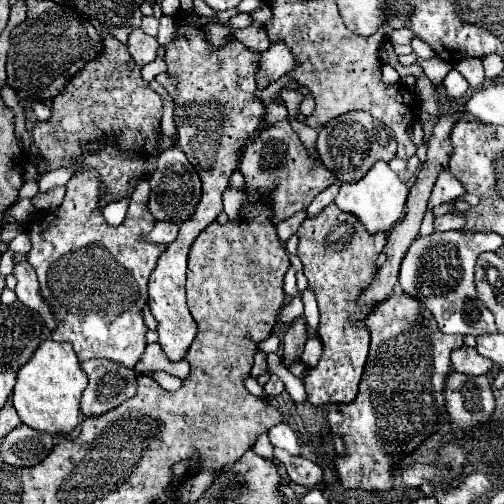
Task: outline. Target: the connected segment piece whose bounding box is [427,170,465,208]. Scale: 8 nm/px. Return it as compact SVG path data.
M443 170L437 178L437 184L431 192L431 198L427 202L427 208L435 208L439 204L447 204L459 196L465 194L465 188L449 174L449 170Z

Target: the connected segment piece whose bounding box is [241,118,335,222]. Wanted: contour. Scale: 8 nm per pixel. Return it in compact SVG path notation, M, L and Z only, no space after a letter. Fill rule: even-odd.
M289 118L283 122L277 122L275 126L267 128L257 140L253 140L243 154L241 172L247 180L247 198L251 202L257 202L261 198L271 198L271 206L275 212L275 222L287 220L299 210L305 210L313 198L323 192L327 186L335 182L335 176L323 168L321 162L313 162L293 132Z

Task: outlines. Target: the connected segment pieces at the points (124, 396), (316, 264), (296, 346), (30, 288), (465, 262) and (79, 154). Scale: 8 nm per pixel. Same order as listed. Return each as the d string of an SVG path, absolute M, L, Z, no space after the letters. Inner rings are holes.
M85 360L81 362L81 370L89 378L81 398L81 414L87 418L101 416L135 396L137 372L123 364L111 360Z
M329 204L315 216L309 216L299 228L297 236L297 256L303 262L309 290L313 290L319 304L319 340L323 344L323 354L317 366L309 368L307 376L303 378L307 400L311 404L347 404L357 396L359 380L369 352L371 336L365 326L365 318L377 308L359 306L357 300L371 286L377 274L375 260L387 244L387 234L381 232L377 236L367 236L363 224L359 224L355 216L341 212L335 204Z
M299 316L291 322L283 336L283 356L285 356L285 366L289 368L295 360L299 360L299 354L303 352L303 346L307 342L305 334L305 318Z
M21 262L21 264L15 264L15 278L17 278L17 288L15 288L15 294L19 298L19 302L23 302L27 308L35 310L45 326L53 332L55 330L55 318L41 294L41 288L39 288L39 282L37 282L37 274L35 270L29 266L29 262Z
M463 230L433 232L429 236L419 236L407 250L401 262L401 290L419 300L435 318L439 332L443 334L493 334L497 332L495 320L487 308L477 300L473 266L481 252L499 250L503 238L499 234L473 234Z
M107 36L103 40L103 48L103 56L85 64L67 88L55 96L51 118L47 122L39 122L33 130L35 146L45 160L47 172L69 164L75 164L77 172L89 166L97 168L103 182L99 208L109 202L103 186L109 186L111 200L115 202L125 198L127 186L133 178L147 178L155 170L155 160L159 158L159 122L163 116L159 94L141 78L141 68L133 62L127 46L119 44L113 36ZM103 136L115 136L115 142L91 154L83 148L87 142L99 142Z

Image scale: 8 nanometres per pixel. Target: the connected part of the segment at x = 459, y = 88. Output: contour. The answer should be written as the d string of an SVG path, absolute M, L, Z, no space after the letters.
M451 70L451 72L449 72L449 76L443 80L443 86L445 86L445 90L447 90L449 100L457 100L457 98L465 96L465 92L467 92L467 88L469 88L467 80L465 80L457 70Z

